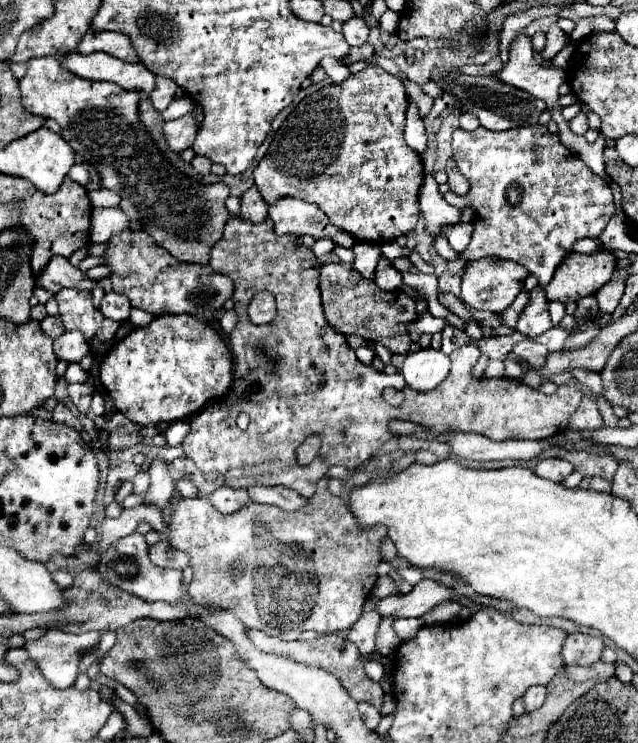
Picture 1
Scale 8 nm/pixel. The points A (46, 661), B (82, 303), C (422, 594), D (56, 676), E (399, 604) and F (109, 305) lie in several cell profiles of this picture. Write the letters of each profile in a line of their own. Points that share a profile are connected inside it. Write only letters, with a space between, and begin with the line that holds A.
A D
B
C E
F

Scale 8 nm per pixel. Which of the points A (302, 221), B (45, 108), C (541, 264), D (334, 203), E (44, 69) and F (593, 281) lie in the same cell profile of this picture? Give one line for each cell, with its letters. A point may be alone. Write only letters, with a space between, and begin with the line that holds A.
A
B E
C
D
F

